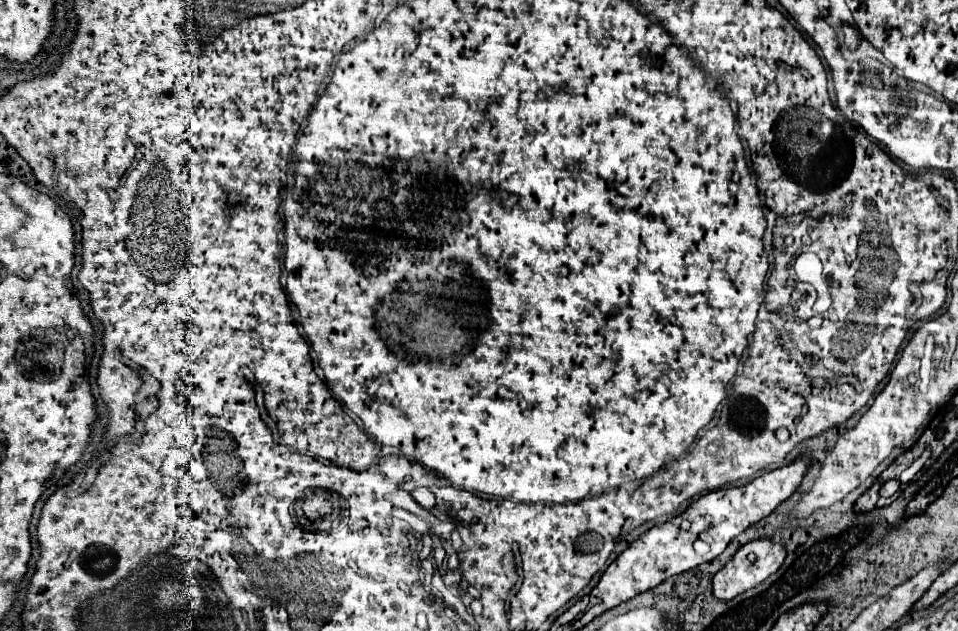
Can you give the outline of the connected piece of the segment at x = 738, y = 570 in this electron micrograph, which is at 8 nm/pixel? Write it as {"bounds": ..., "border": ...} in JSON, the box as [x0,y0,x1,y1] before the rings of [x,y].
{"bounds":[714,537,786,601],"border":[[[758,537],[746,545],[742,545],[736,555],[714,575],[714,595],[722,601],[734,599],[736,595],[740,595],[746,589],[756,587],[758,583],[762,583],[764,579],[768,579],[772,573],[776,573],[776,569],[784,563],[786,559],[786,547],[784,543],[776,543],[770,537]]]}

